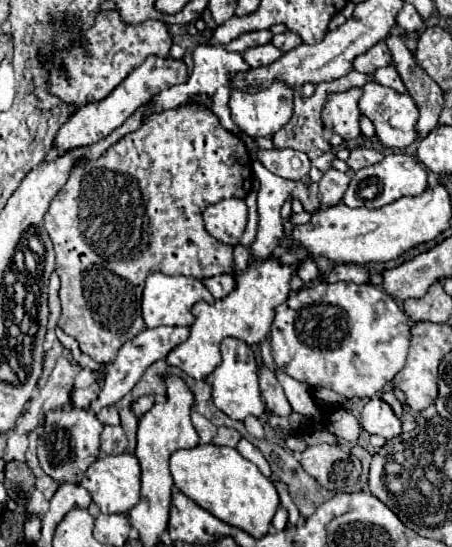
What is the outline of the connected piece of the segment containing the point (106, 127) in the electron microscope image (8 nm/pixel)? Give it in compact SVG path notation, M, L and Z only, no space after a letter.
M147 57L137 69L133 69L129 73L129 77L125 77L125 81L121 81L121 85L117 85L117 89L113 89L113 93L109 93L109 97L105 97L105 101L89 103L85 107L79 107L69 117L69 121L57 131L53 147L57 149L59 155L65 155L69 149L79 149L79 147L85 147L85 145L93 145L93 143L101 141L103 137L107 137L113 129L121 127L141 105L147 105L153 95L157 95L163 89L169 89L173 85L185 83L185 81L187 81L187 67L185 67L183 61Z

